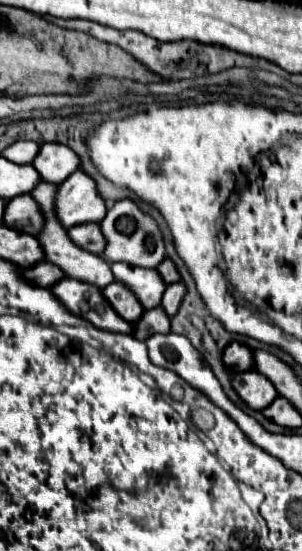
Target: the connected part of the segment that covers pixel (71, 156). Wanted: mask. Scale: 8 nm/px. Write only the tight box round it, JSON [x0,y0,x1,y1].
[31,142,79,184]

